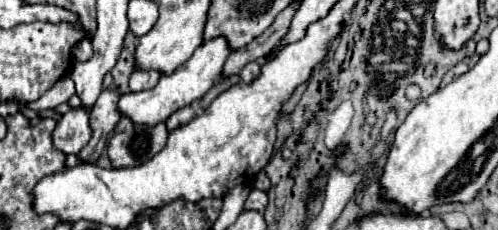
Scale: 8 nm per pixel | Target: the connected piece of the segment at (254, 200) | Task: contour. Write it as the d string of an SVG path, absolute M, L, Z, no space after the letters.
M251 190L247 202L245 202L245 210L257 210L263 212L267 206L267 194L261 190Z

